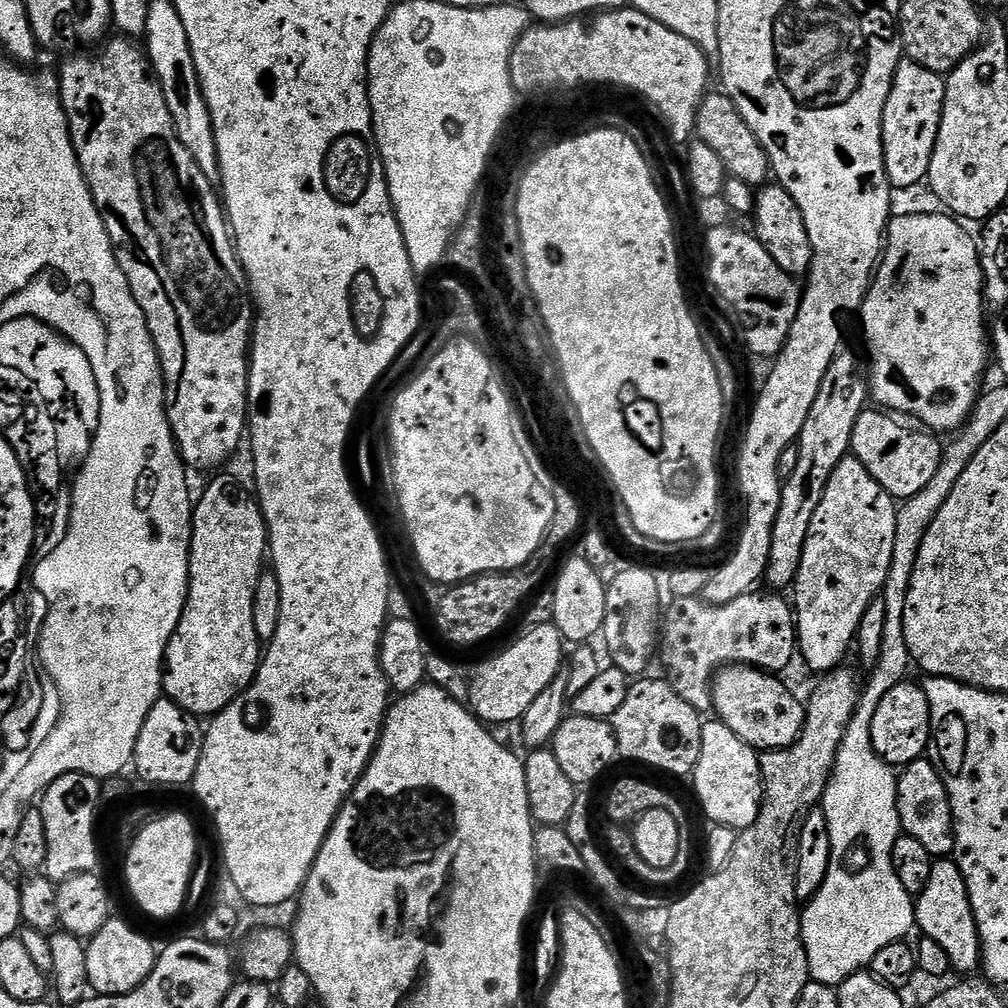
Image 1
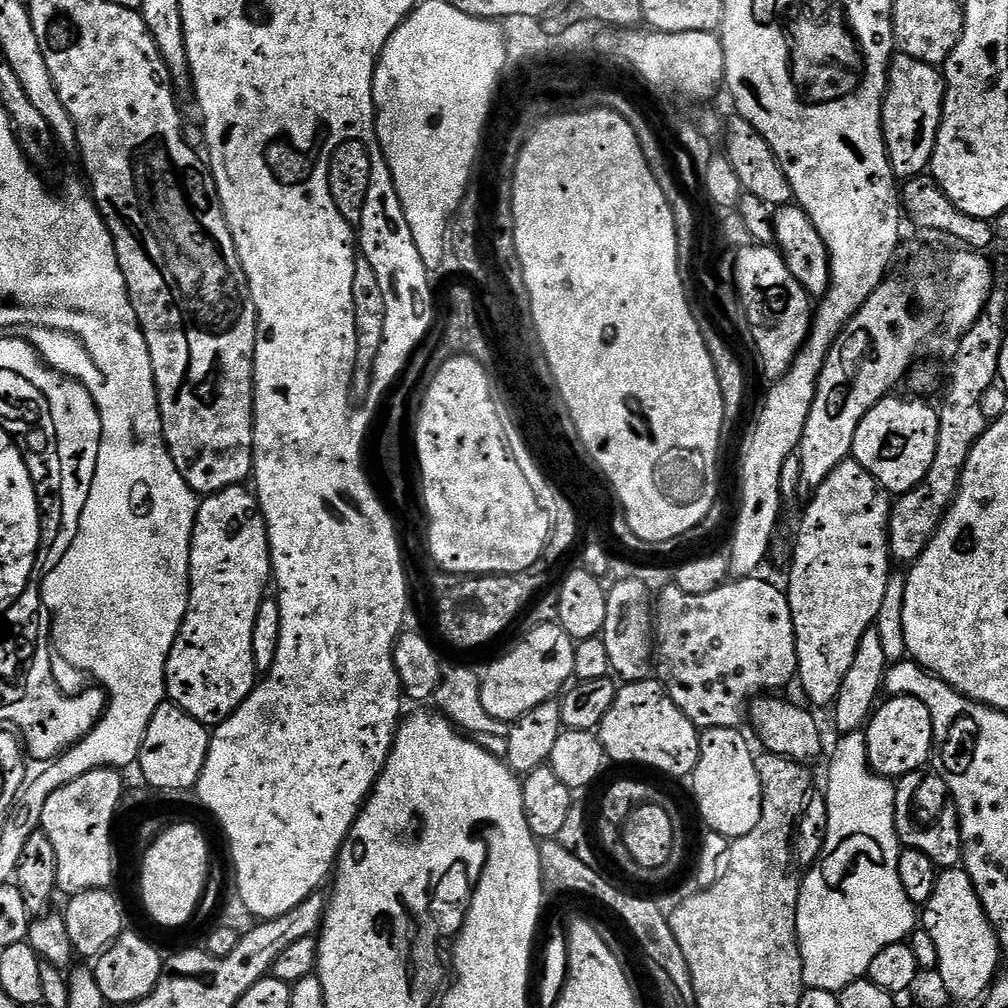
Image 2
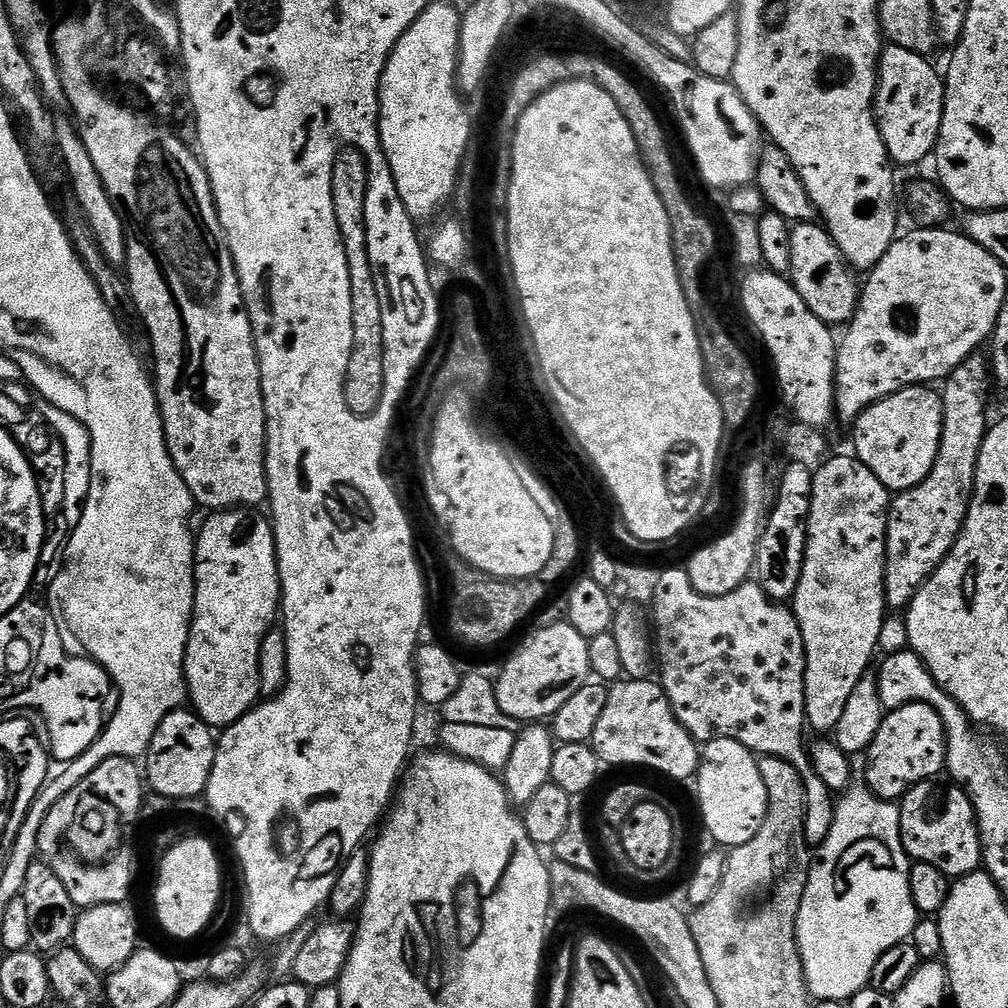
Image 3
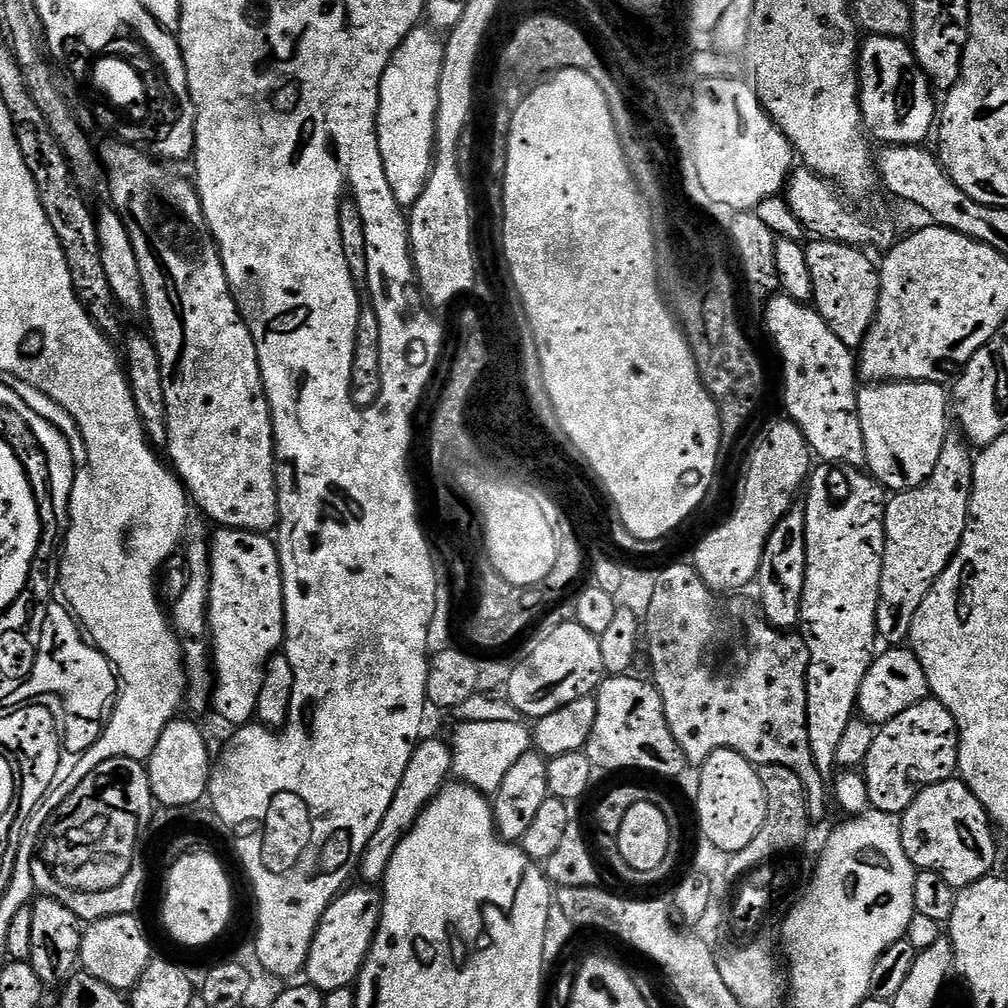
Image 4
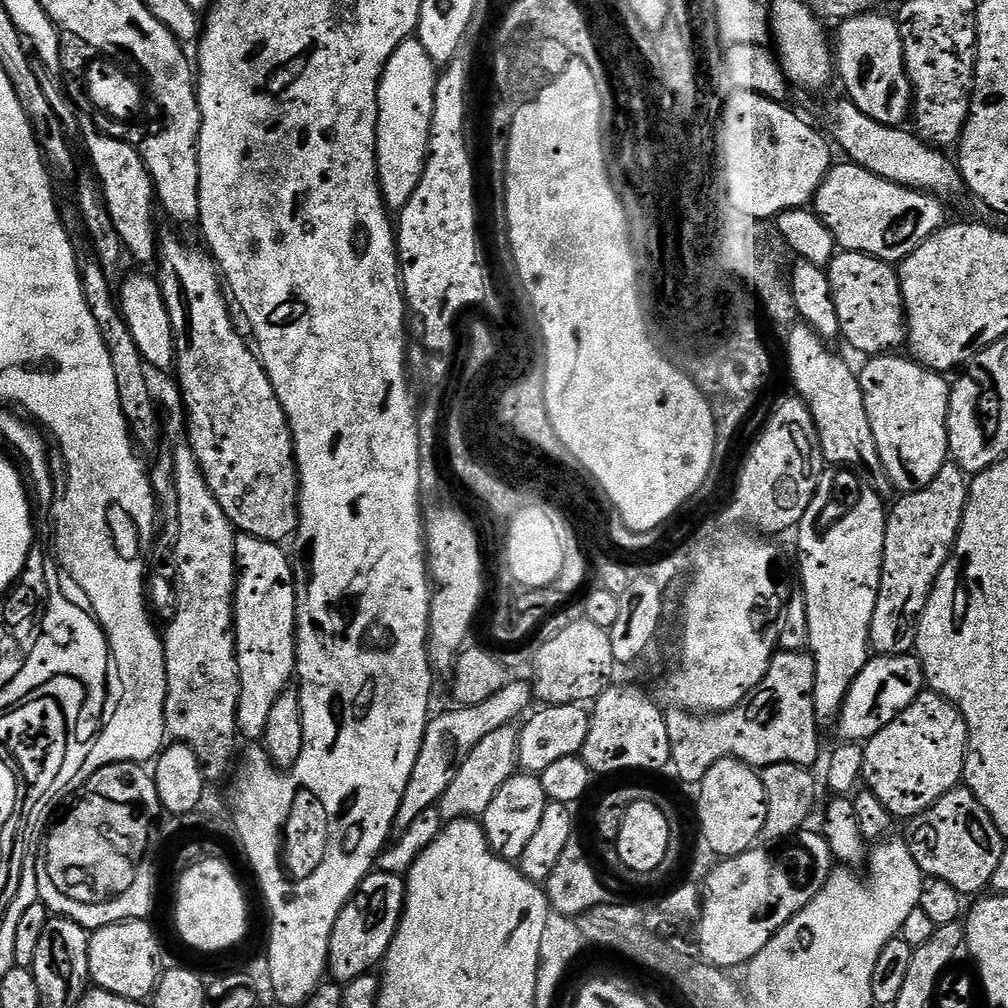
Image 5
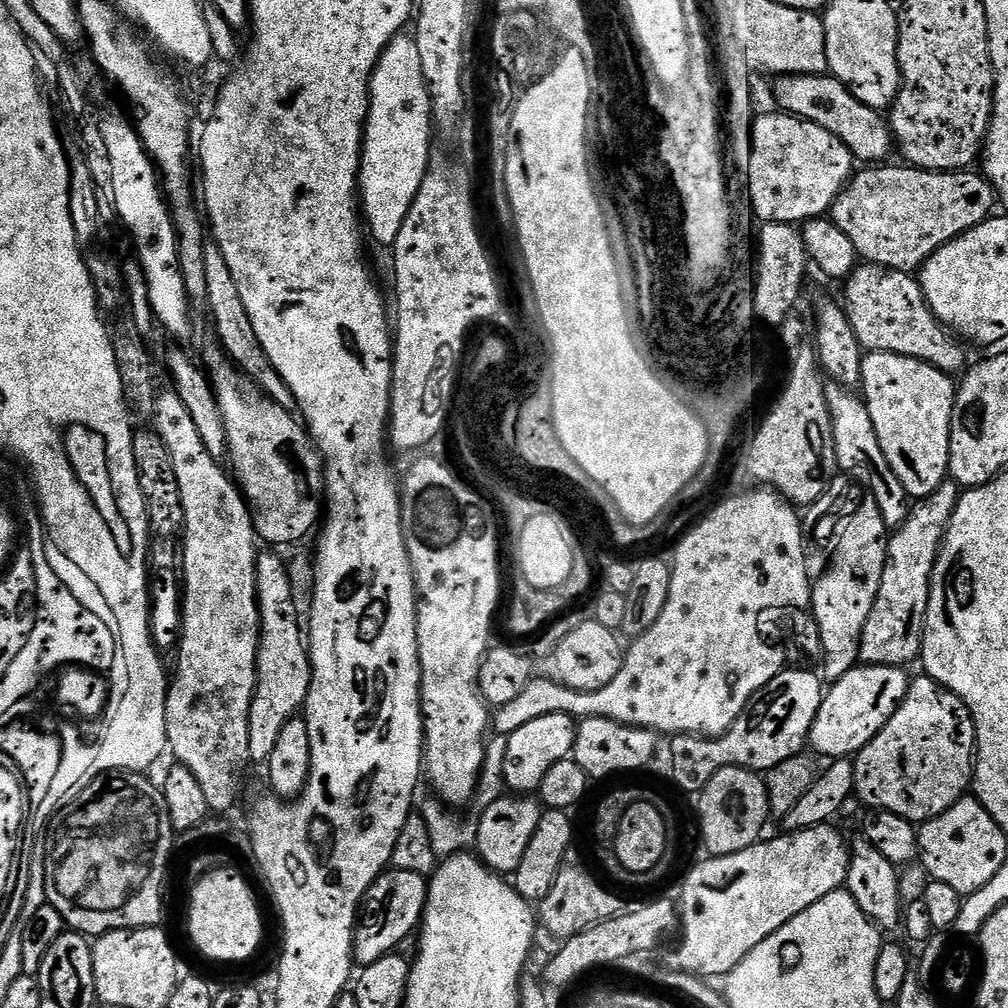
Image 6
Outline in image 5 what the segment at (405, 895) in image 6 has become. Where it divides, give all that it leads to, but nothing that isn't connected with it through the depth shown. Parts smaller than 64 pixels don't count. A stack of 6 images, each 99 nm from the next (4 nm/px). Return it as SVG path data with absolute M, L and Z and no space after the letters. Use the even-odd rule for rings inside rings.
M373 870L356 887L356 893L338 914L338 922L334 922L334 930L330 934L326 972L333 981L347 982L367 976L375 964L377 967L383 961L404 913L405 883L403 875Z

